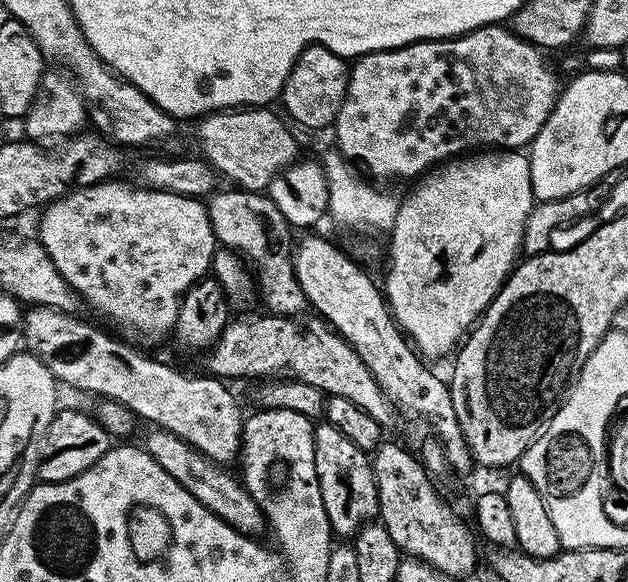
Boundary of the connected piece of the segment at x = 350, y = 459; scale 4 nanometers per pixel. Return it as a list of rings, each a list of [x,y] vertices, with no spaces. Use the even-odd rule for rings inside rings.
[[[327,421],[317,422],[310,438],[314,441],[314,466],[318,473],[318,486],[326,517],[337,536],[355,536],[364,524],[373,522],[379,516],[373,460]]]

